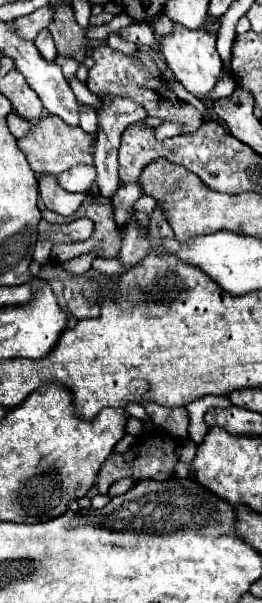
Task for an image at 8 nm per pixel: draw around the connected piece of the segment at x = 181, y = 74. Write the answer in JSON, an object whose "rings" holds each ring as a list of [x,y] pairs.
{"rings":[[[175,24],[173,32],[169,36],[159,38],[159,50],[167,62],[167,66],[173,70],[175,78],[191,92],[191,94],[207,94],[217,84],[219,76],[223,76],[223,62],[215,48],[217,36],[207,30],[187,30],[185,26]]]}

